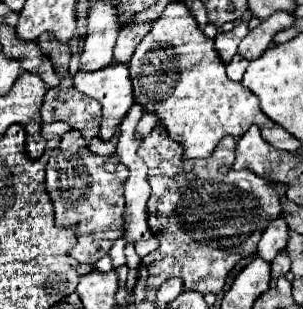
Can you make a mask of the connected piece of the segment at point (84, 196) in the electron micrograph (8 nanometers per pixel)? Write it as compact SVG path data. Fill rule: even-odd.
M75 129L67 131L61 137L59 147L51 151L45 177L47 193L55 205L55 223L61 227L71 227L77 235L77 245L71 249L71 257L75 257L79 263L95 265L103 255L109 253L113 241L123 235L123 185L127 177L127 167L123 167L115 155L99 157L91 153L83 135Z

